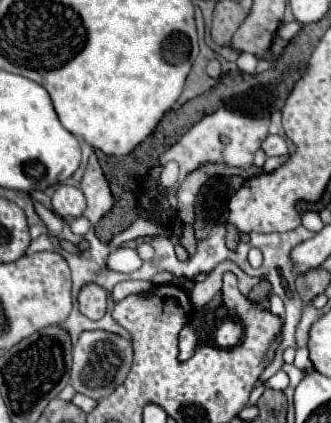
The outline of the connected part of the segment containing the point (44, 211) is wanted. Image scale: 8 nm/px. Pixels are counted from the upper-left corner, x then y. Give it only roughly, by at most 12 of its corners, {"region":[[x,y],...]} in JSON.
{"region":[[34,202],[48,236],[60,236],[64,222],[54,212]]}

